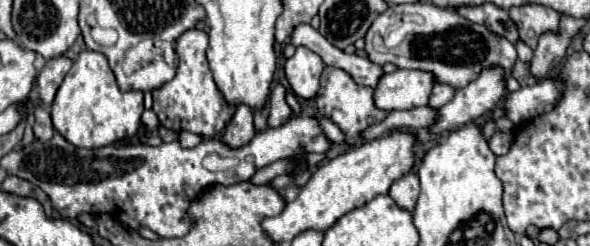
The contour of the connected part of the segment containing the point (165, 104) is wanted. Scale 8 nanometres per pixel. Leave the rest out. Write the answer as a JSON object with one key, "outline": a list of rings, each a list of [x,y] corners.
{"outline":[[[204,30],[184,32],[176,42],[176,54],[178,54],[176,76],[164,86],[152,90],[152,96],[154,96],[154,112],[162,126],[176,132],[188,130],[202,138],[216,138],[218,134],[222,134],[222,130],[232,120],[236,110],[222,100],[214,84],[214,78],[210,76],[210,66],[206,64],[206,48],[208,48],[208,34]]]}

